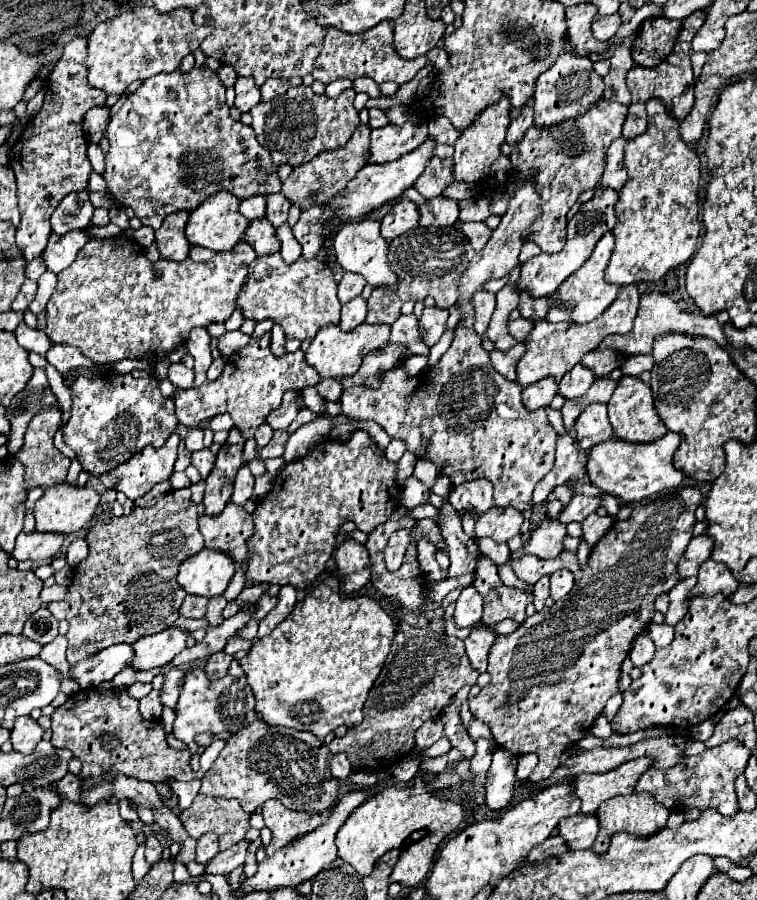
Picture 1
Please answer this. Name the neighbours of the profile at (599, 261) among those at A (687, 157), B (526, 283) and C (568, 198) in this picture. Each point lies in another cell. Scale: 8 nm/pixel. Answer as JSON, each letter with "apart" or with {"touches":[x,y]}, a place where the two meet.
{"A":{"touches":[608,263]},"B":{"touches":[579,266]},"C":"apart"}

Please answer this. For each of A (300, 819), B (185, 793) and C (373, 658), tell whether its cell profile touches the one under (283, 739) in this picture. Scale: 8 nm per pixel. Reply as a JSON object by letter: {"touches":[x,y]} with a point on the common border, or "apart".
{"A":{"touches":[298,810]},"B":{"touches":[200,786]},"C":{"touches":[291,728]}}

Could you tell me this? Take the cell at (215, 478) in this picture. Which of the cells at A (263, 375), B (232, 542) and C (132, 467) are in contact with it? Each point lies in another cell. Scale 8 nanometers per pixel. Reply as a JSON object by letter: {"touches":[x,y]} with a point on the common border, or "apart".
{"A":{"touches":[240,432]},"B":{"touches":[217,514]},"C":"apart"}

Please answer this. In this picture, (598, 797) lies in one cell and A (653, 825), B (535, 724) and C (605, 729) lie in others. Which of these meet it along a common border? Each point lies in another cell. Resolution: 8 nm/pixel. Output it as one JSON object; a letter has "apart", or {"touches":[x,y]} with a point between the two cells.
{"A":{"touches":[611,798]},"B":"apart","C":"apart"}

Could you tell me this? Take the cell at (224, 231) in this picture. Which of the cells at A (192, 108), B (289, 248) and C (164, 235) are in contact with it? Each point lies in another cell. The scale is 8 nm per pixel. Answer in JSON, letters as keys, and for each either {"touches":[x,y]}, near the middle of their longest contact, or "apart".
{"A":{"touches":[215,194]},"B":"apart","C":{"touches":[184,230]}}

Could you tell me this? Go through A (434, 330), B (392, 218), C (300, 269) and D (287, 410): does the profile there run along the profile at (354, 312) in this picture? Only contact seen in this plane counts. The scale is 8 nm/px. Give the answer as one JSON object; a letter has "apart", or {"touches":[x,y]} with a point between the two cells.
{"A":"apart","B":"apart","C":{"touches":[340,314]},"D":"apart"}

